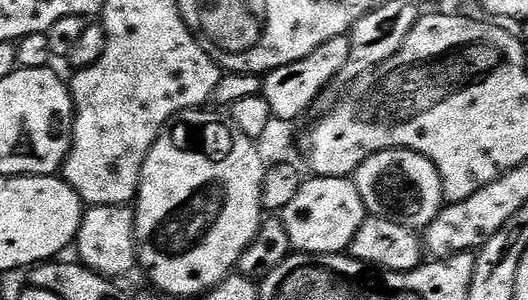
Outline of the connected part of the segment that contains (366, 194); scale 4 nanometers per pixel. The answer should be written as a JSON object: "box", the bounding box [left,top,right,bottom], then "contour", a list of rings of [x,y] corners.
{"box":[355,151,443,229],"contour":[[[377,151],[357,166],[355,182],[366,212],[375,219],[390,219],[423,229],[435,221],[443,206],[441,178],[435,165],[414,151]]]}

